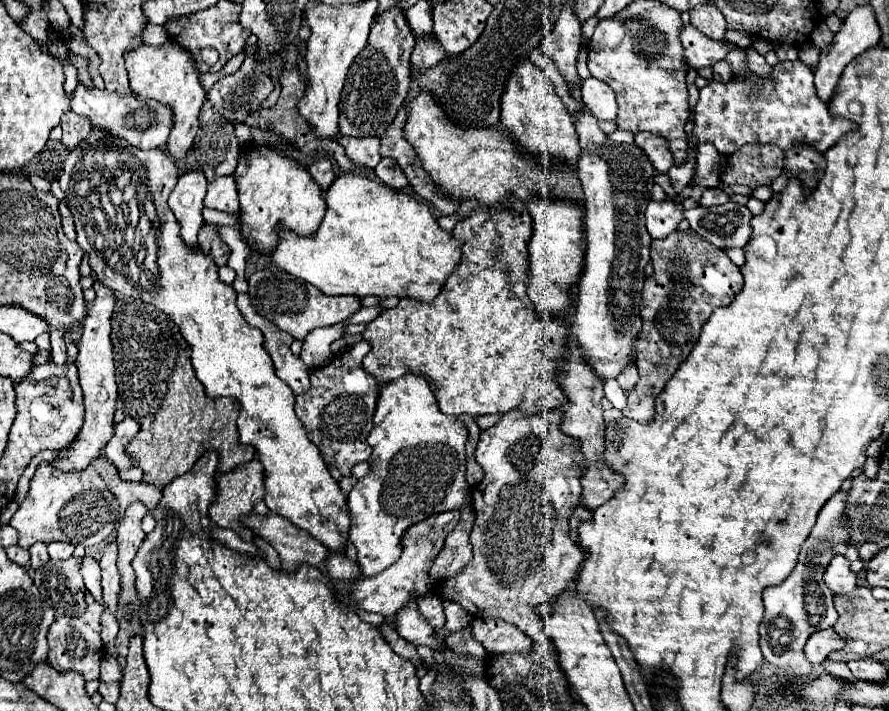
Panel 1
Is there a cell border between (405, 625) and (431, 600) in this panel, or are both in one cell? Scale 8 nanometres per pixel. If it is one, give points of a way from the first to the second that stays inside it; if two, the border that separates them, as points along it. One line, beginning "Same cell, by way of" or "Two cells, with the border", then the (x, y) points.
Two cells, with the border (417, 599), (416, 602), (418, 605), (418, 612), (424, 617), (424, 620), (427, 621), (427, 623), (429, 623), (429, 625), (436, 632), (441, 633)

